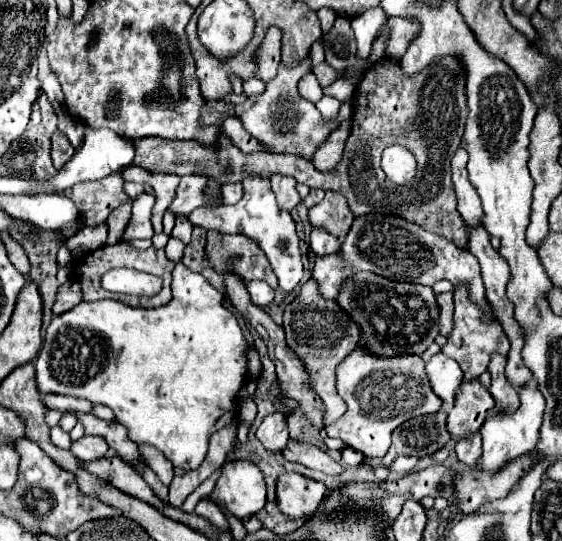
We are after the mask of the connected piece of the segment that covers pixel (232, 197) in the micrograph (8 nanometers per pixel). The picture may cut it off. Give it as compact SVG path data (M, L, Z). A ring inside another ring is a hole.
M241 183L226 184L222 186L223 204L231 205L237 203L243 196Z

